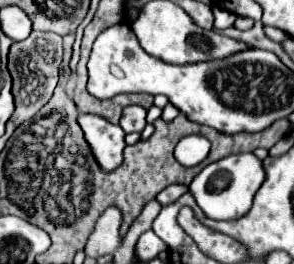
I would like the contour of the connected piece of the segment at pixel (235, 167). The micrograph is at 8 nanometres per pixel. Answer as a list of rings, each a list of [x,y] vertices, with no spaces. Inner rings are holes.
[[[237,153],[215,163],[209,163],[189,185],[189,193],[193,193],[201,211],[215,221],[235,221],[241,219],[253,203],[253,195],[265,181],[265,171],[261,161],[253,153]]]

